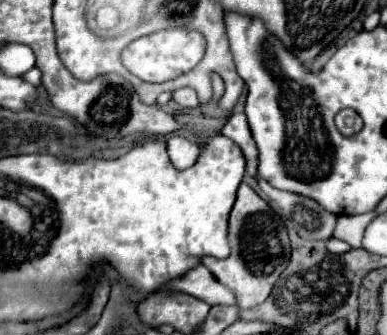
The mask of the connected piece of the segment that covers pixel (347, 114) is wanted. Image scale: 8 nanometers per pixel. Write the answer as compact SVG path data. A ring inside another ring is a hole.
M343 109L337 113L335 117L335 123L337 123L337 129L343 133L343 135L355 135L361 131L363 127L363 121L361 117L353 111L353 109Z

